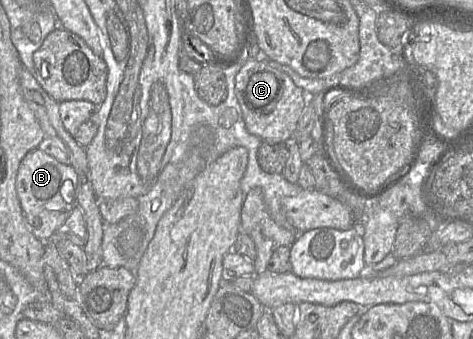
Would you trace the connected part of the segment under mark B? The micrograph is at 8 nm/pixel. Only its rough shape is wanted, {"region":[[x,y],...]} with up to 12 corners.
{"region":[[39,148],[16,178],[29,229],[51,240],[76,206],[61,195],[78,176]]}

